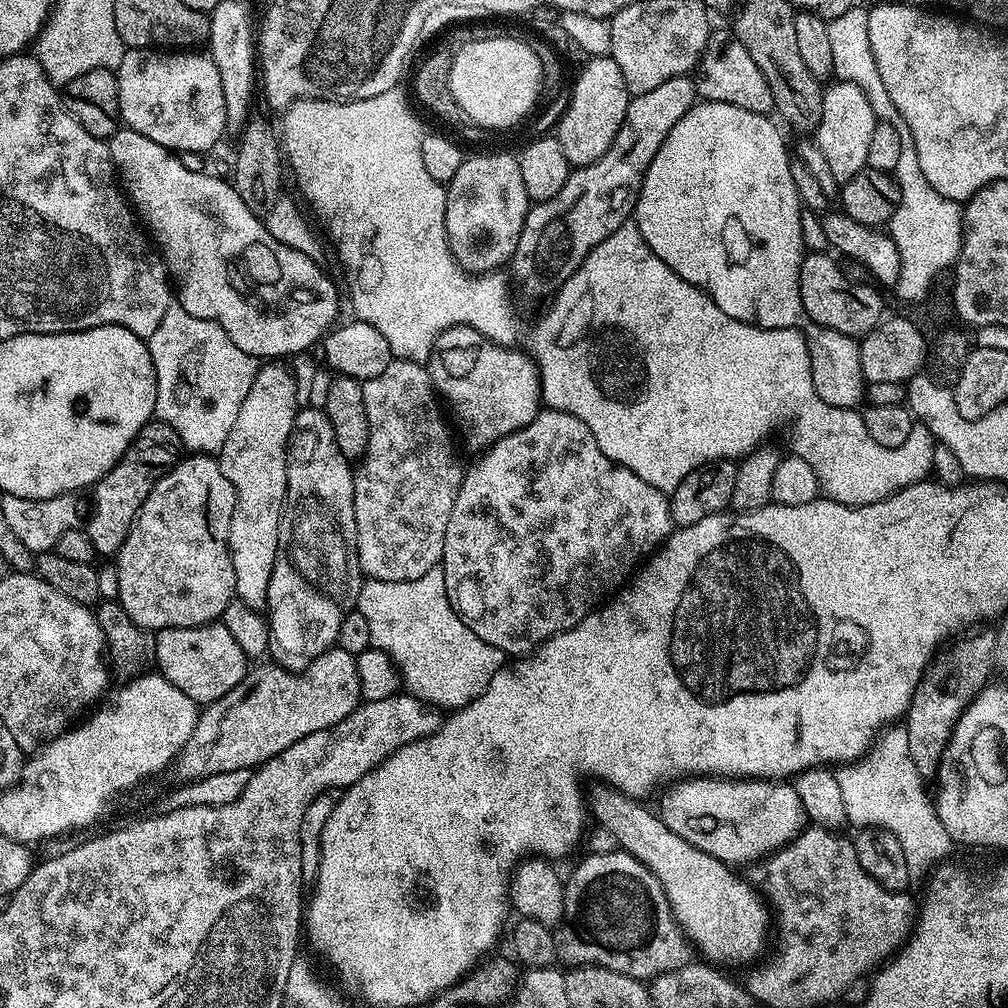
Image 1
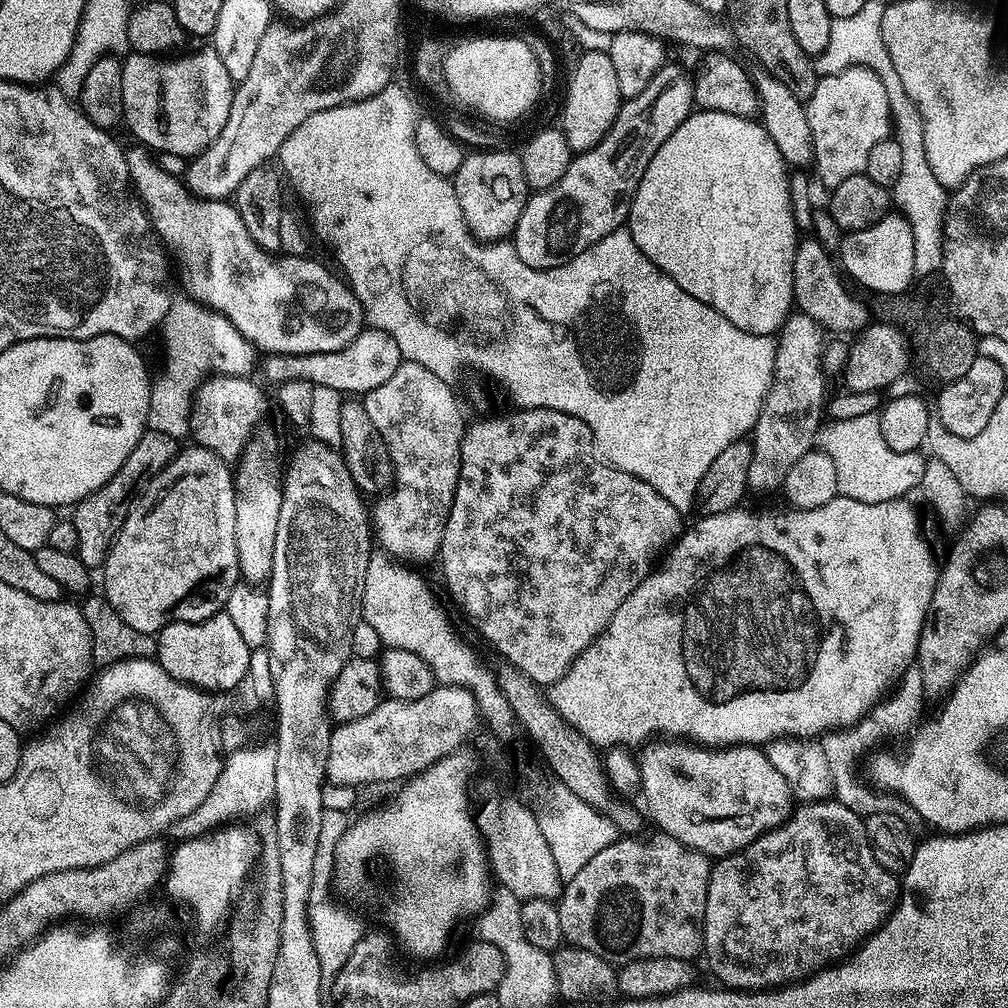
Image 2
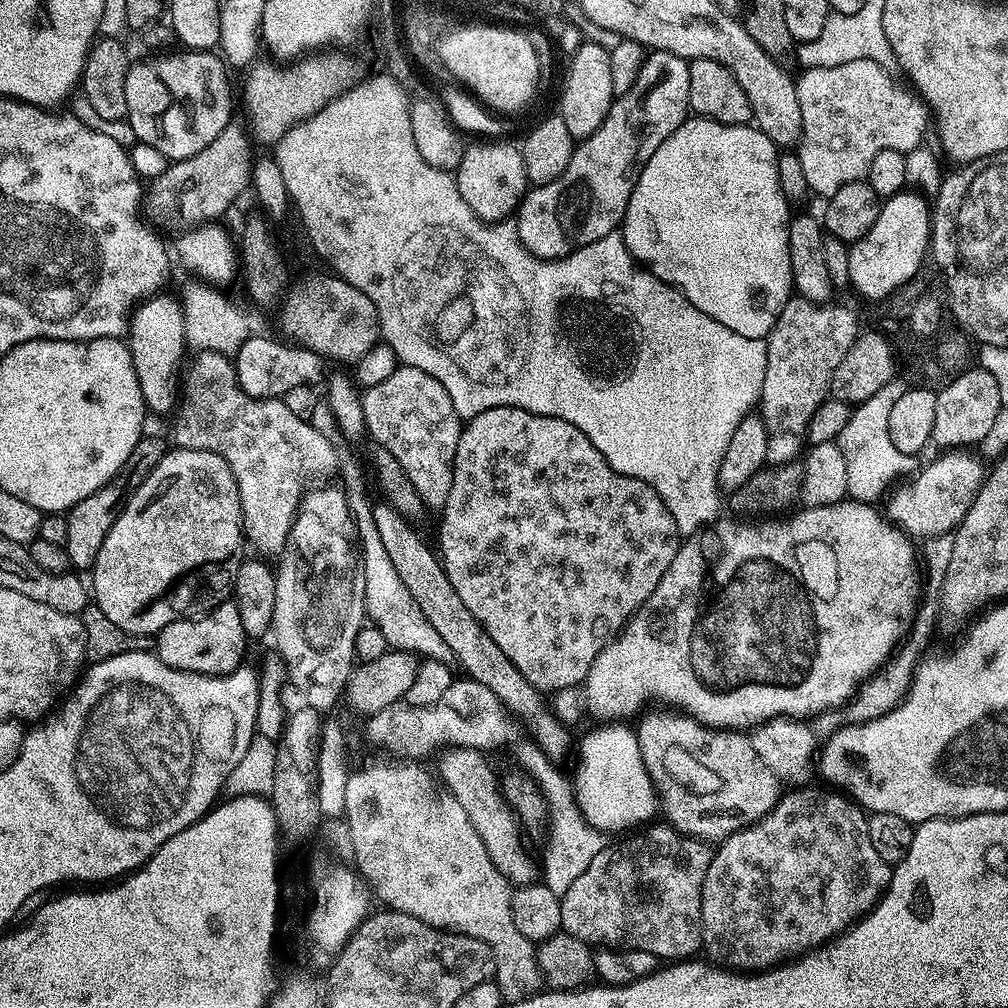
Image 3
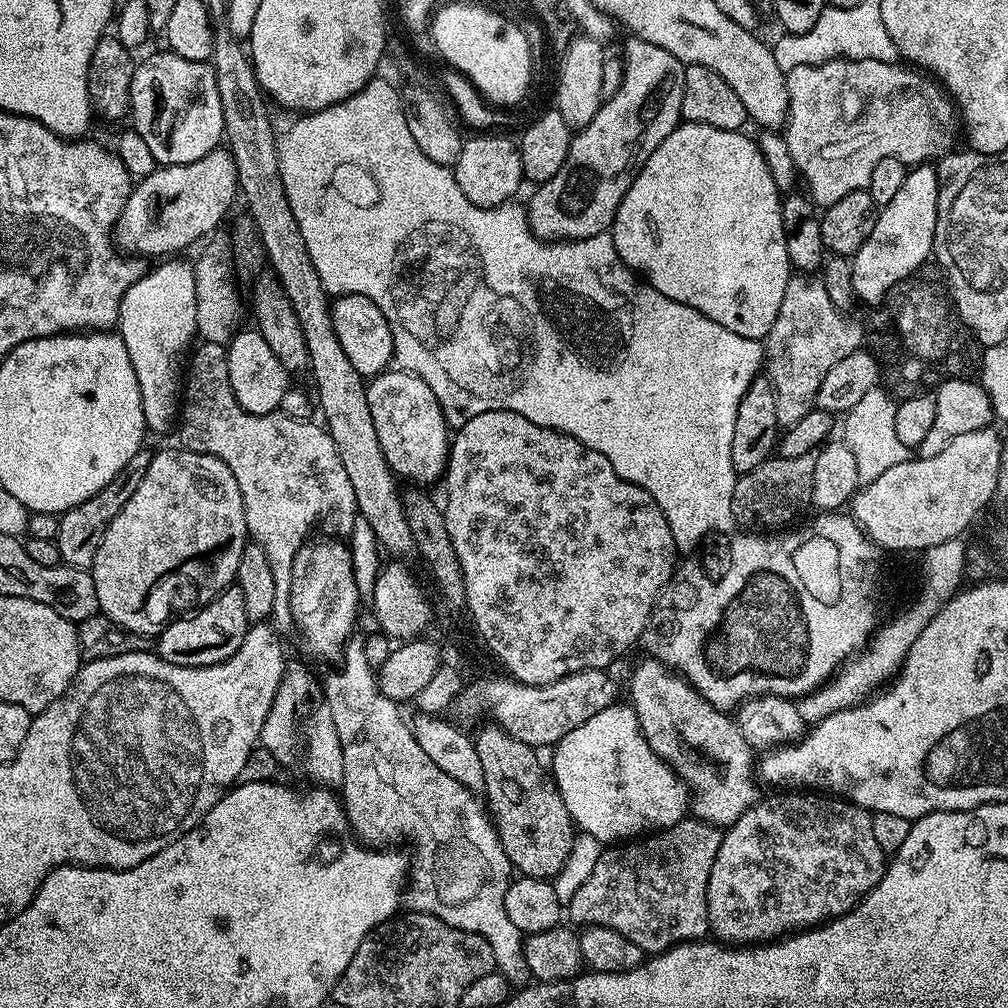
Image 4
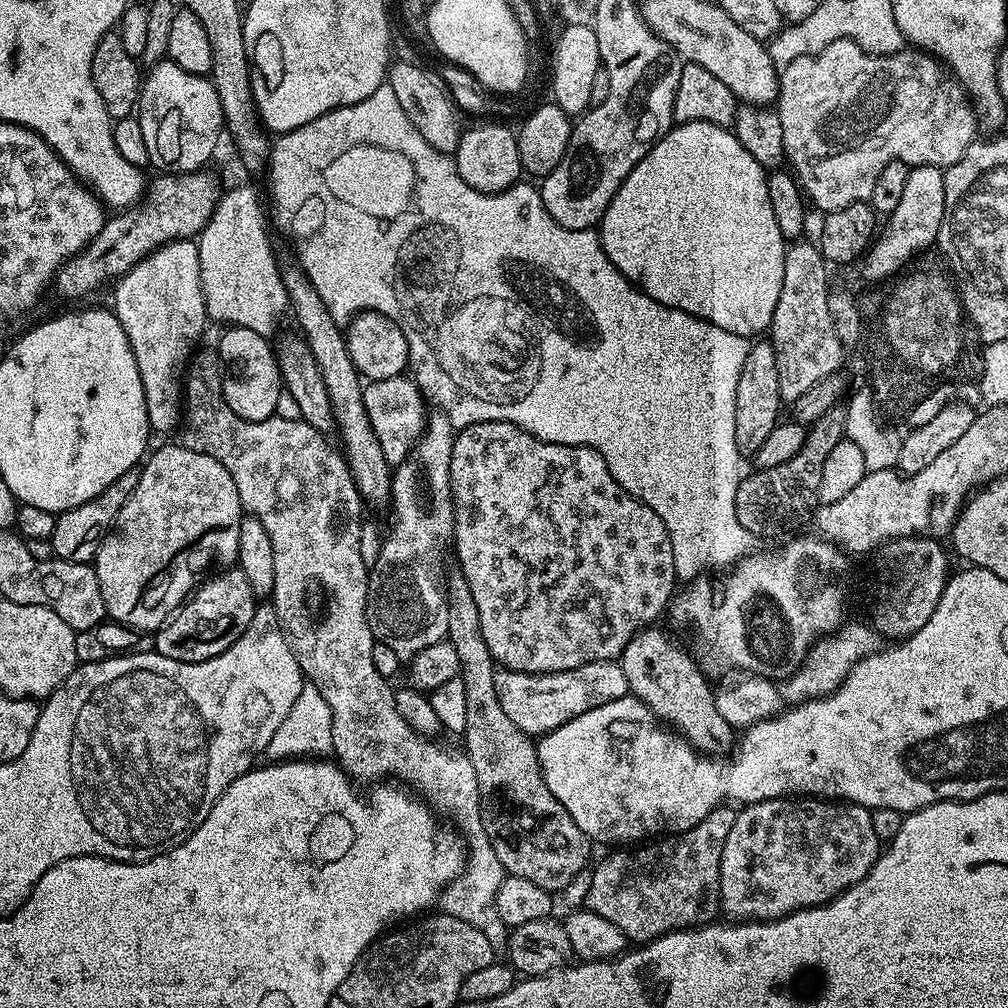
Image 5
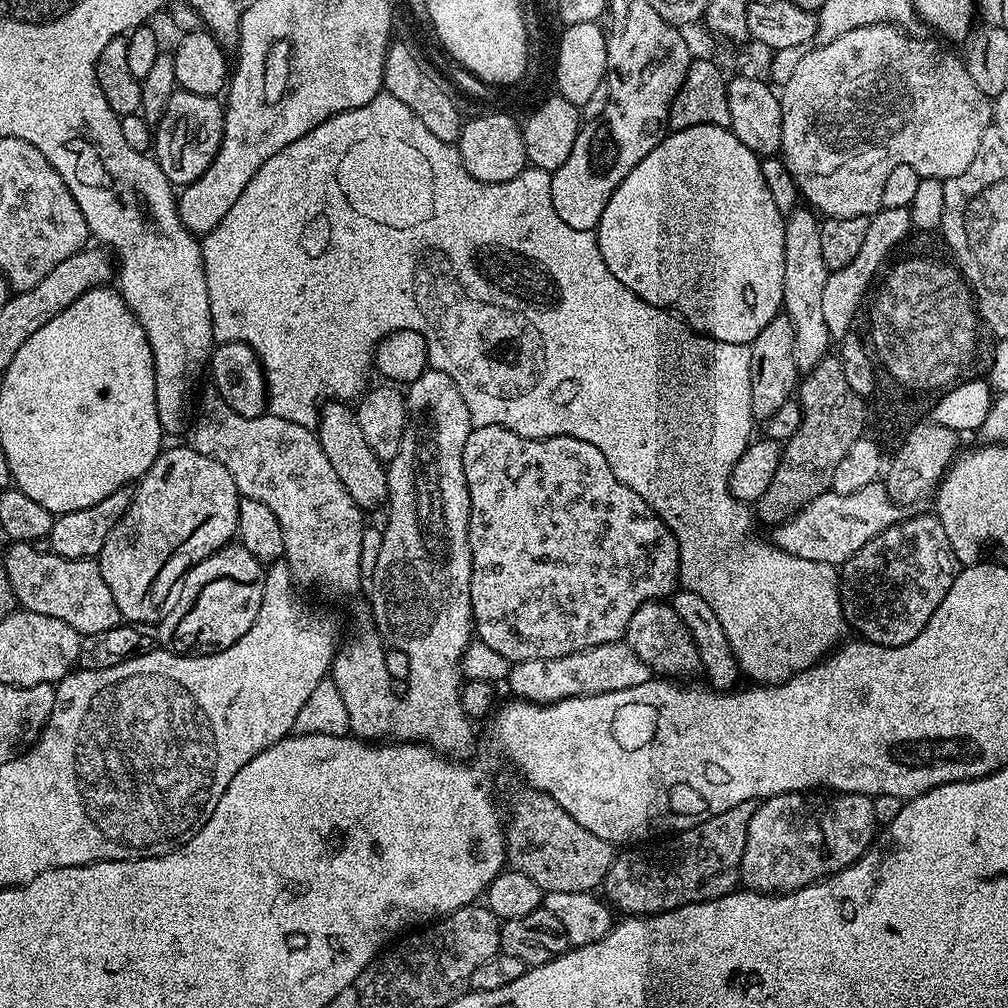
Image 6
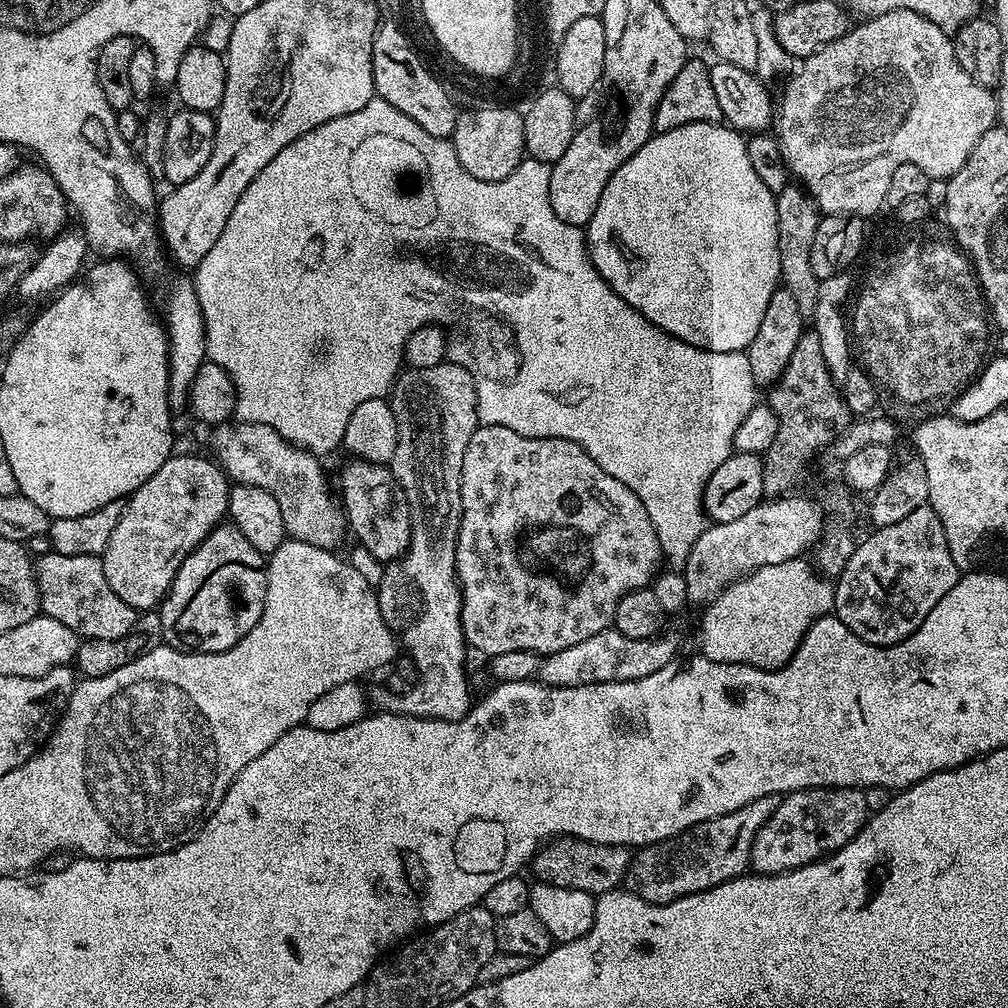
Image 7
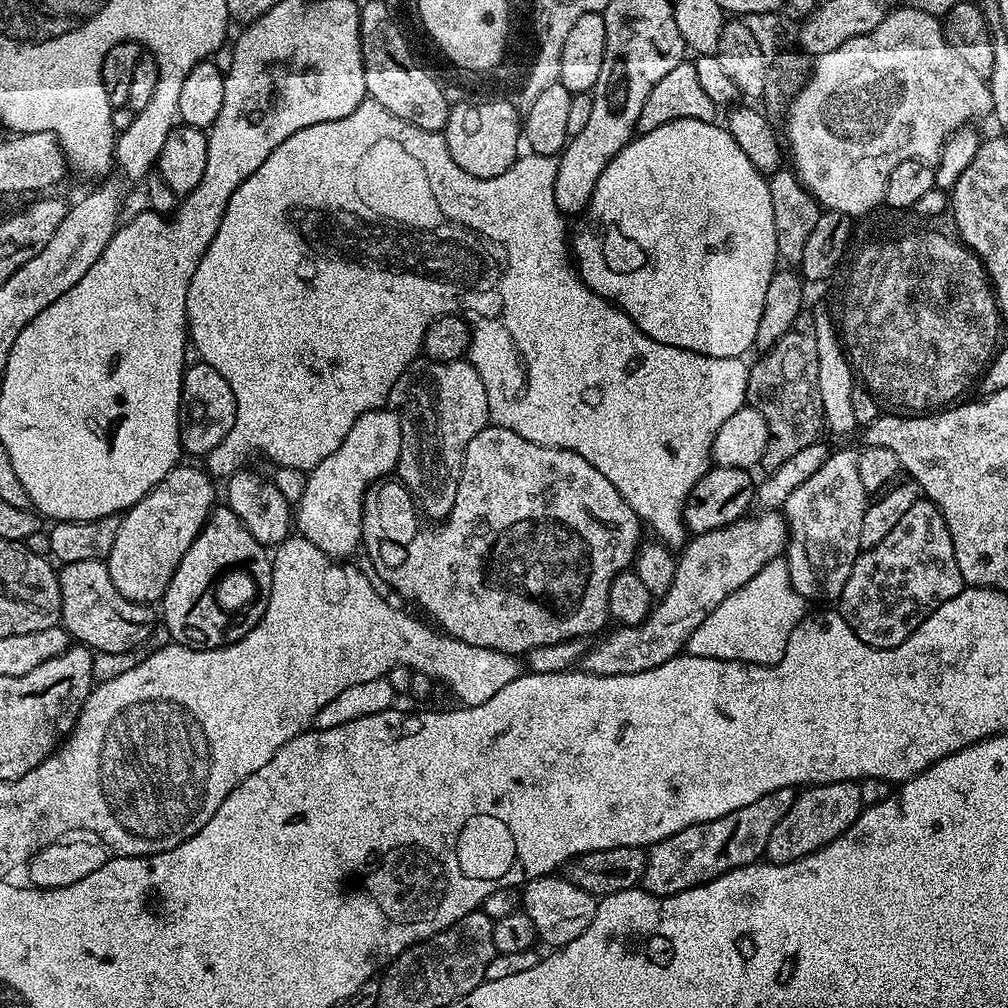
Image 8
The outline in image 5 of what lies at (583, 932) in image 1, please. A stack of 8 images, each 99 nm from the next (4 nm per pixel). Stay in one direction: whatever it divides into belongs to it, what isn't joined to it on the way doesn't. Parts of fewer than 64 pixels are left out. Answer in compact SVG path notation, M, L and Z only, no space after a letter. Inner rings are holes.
M732 806L715 808L685 832L609 851L612 853L591 869L587 911L614 922L625 938L636 940L632 942L656 940L667 932L715 921L720 903L722 846L726 846L726 834L730 834L737 813L735 807L728 807Z

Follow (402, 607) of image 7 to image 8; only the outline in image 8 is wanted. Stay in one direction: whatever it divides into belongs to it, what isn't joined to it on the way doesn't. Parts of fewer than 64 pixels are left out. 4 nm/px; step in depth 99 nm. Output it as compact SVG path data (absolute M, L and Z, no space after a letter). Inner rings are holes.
M467 359L434 360L423 363L417 363L407 372L403 372L398 382L394 382L392 387L390 404L400 413L402 426L402 450L398 476L425 517L432 512L445 512L448 516L460 489L460 475L466 446L470 446L470 438L474 438L474 434L481 432L490 420L488 391L478 370L473 364L468 363Z

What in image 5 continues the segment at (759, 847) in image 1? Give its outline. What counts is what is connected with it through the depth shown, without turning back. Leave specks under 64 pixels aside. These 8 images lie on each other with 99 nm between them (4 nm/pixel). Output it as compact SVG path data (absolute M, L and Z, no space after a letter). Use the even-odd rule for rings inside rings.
M649 626L637 632L618 657L626 674L629 693L642 701L657 721L671 726L693 745L700 746L704 736L724 740L728 735L733 735L734 729L728 725L726 718L722 718L722 714L718 714L714 688L708 685L707 678L700 673L691 654L658 629Z

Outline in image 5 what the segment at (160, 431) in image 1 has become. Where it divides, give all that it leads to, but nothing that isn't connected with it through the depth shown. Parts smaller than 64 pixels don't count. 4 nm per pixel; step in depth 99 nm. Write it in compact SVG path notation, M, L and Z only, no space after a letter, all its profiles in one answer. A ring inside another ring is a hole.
M139 467L126 470L122 478L114 478L114 482L110 482L110 486L102 490L102 494L90 498L90 502L82 502L82 506L67 508L65 512L59 513L51 539L53 557L66 562L92 564L96 559L96 551L99 550L100 543L112 531L116 520L122 514L122 506L130 502L130 494L134 494L134 486L138 486L139 477Z

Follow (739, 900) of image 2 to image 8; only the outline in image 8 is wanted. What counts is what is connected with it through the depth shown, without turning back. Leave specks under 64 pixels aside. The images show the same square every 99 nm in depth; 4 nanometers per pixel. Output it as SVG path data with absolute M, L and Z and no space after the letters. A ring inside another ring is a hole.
M847 780L833 784L814 784L797 791L796 801L782 814L782 822L774 826L770 840L766 842L764 856L774 864L789 864L791 860L800 860L809 856L822 846L834 842L859 818L862 809L859 783Z

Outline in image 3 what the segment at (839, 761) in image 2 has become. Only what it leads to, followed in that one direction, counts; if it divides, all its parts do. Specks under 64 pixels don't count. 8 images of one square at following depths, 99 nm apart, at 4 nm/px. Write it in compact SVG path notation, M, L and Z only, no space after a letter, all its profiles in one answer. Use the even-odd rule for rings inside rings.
M951 532L923 539L921 543L923 546L920 546L920 558L923 567L924 564L926 566L927 578L924 578L925 592L917 607L916 615L913 617L912 627L909 628L908 635L886 665L876 672L871 679L864 681L860 685L859 691L853 696L852 700L841 708L821 712L811 719L810 727L814 730L814 736L818 742L830 739L840 728L855 726L868 720L877 720L880 717L884 717L893 709L896 709L901 701L904 700L909 689L912 687L915 672L925 655L923 652L927 648L932 636L932 627L938 624L938 598L936 593L940 588L942 580L944 580L944 574L946 574L949 561L951 561L954 538L955 536Z

